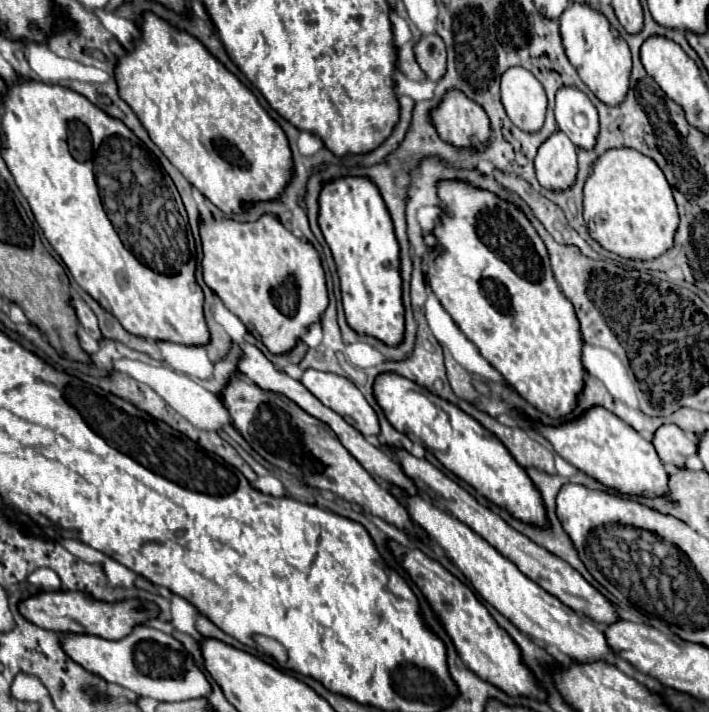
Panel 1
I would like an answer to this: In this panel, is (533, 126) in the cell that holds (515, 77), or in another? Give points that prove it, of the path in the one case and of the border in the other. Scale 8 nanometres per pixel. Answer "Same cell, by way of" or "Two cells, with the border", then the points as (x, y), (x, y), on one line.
Same cell, by way of (528, 101)

